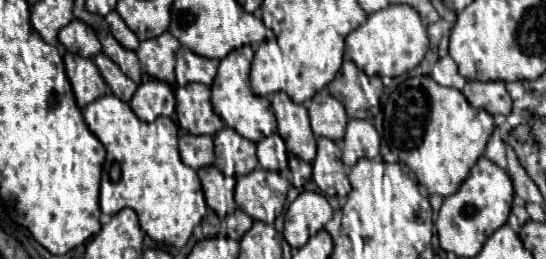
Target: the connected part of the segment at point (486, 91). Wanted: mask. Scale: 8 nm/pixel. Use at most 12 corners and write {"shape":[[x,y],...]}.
{"shape":[[466,82],[462,94],[492,116],[512,112],[504,82]]}

